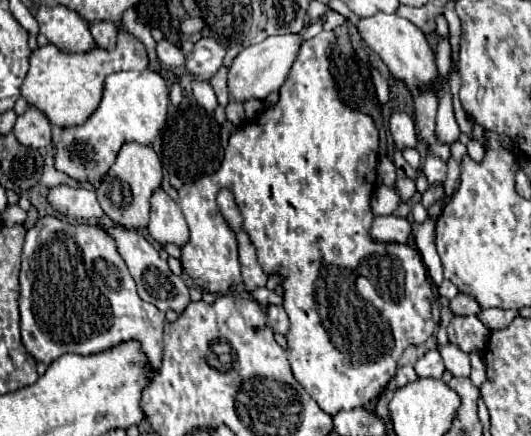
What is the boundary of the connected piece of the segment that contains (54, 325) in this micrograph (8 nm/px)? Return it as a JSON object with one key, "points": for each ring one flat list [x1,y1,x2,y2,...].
{"points":[[57,217,39,219,25,237,23,245,23,267,21,267,21,337,27,351,35,357,35,361,43,361,51,365,57,357,65,353,91,355,105,351,113,345,119,345,127,339,137,339,141,343,143,353,147,355,153,369,161,367,163,357,163,327,167,323,165,313,161,313,155,305,145,303,137,295,137,287,129,269,121,255,115,249,115,241,103,231,99,225,71,225]]}

